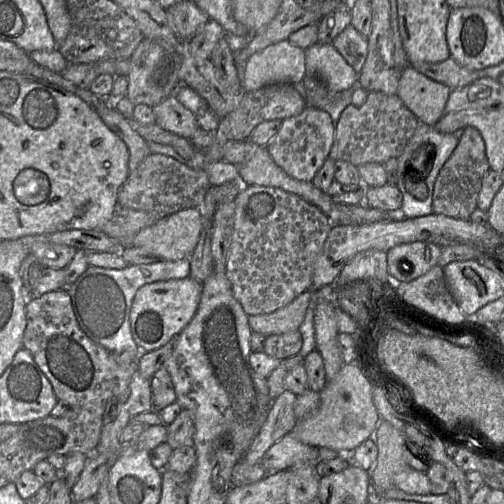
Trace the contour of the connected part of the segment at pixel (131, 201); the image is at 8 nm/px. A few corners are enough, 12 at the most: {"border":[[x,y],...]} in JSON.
{"border":[[150,153],[118,192],[122,208],[165,217],[198,207],[203,167]]}

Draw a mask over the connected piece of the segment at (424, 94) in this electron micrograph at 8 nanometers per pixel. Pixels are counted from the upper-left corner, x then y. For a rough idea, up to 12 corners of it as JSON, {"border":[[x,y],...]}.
{"border":[[414,68],[402,70],[397,95],[433,126],[451,89]]}

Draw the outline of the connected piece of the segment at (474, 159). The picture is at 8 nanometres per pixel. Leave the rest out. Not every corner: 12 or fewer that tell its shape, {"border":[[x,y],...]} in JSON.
{"border":[[463,133],[434,183],[434,213],[469,219],[485,174],[485,142]]}

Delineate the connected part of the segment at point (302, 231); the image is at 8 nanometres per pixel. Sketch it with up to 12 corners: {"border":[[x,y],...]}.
{"border":[[278,187],[233,202],[225,274],[247,315],[311,289],[332,223]]}

